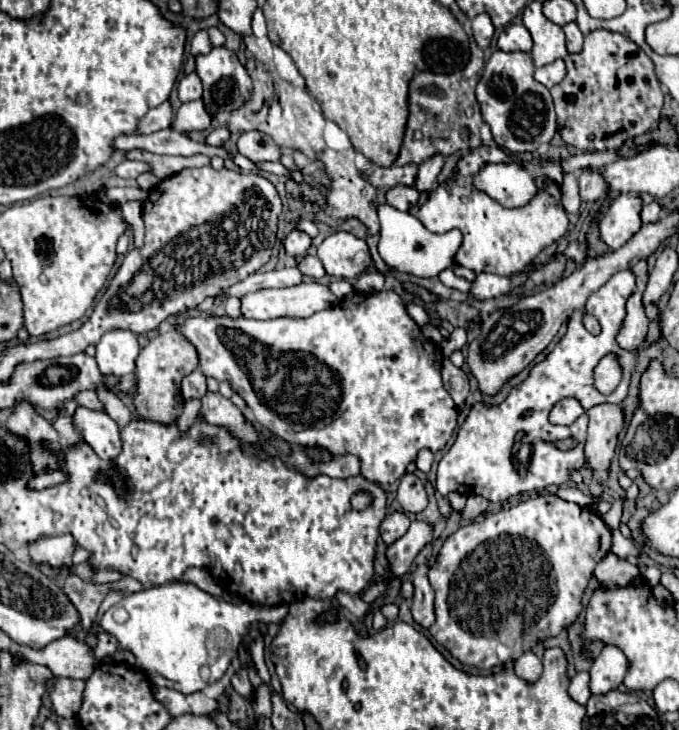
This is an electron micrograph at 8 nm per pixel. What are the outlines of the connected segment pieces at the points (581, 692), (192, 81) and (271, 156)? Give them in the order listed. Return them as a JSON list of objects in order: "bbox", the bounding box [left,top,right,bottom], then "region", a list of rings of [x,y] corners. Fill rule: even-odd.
[{"bbox":[569,673,591,705],"region":[[[577,673],[571,683],[569,683],[569,695],[579,703],[579,705],[585,705],[591,697],[589,693],[589,675],[587,673]]]},{"bbox":[177,73,203,103],"region":[[[197,73],[185,75],[185,77],[179,81],[177,91],[179,91],[181,103],[189,103],[189,101],[195,101],[195,99],[201,99],[201,95],[203,95],[203,85],[201,85]]]},{"bbox":[237,131,281,161],"region":[[[261,131],[241,133],[237,141],[237,149],[249,161],[277,161],[281,155],[275,141],[271,141],[271,137],[267,137]]]}]

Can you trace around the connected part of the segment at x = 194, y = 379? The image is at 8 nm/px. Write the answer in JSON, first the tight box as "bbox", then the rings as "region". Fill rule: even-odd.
{"bbox":[181,369,207,401],"region":[[[195,369],[191,375],[187,375],[181,383],[181,395],[185,401],[189,399],[201,399],[207,393],[205,385],[205,375],[201,369]]]}

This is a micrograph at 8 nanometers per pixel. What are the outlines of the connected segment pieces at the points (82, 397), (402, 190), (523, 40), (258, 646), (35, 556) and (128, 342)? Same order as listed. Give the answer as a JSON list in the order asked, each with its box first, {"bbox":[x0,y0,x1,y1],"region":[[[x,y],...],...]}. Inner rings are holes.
[{"bbox":[75,391,105,411],"region":[[[87,391],[87,393],[79,393],[79,397],[75,397],[75,401],[77,401],[79,405],[87,407],[87,409],[95,409],[95,411],[105,411],[105,405],[103,405],[101,401],[99,401],[97,393],[91,393],[91,391]]]},{"bbox":[387,185,419,211],"region":[[[395,185],[387,191],[387,205],[399,209],[399,211],[409,211],[411,207],[415,207],[419,201],[419,191],[413,187],[405,187],[405,185]]]},{"bbox":[497,23,533,53],"region":[[[513,23],[501,31],[497,47],[501,51],[525,51],[525,53],[529,53],[533,47],[533,39],[531,39],[531,33],[527,31],[525,25]]]},{"bbox":[249,637,269,683],"region":[[[257,637],[249,643],[249,651],[251,651],[251,657],[253,657],[253,663],[261,675],[261,679],[265,683],[269,683],[269,671],[267,671],[267,665],[265,665],[265,659],[263,659],[263,653],[265,653],[265,645],[263,645],[263,637]]]},{"bbox":[27,535,77,581],"region":[[[73,535],[41,537],[27,543],[27,549],[35,565],[47,565],[57,571],[57,581],[65,581],[69,575],[73,575],[73,553],[77,549]]]},{"bbox":[97,331,139,375],"region":[[[111,331],[101,337],[97,347],[97,363],[103,375],[131,375],[135,373],[139,343],[135,333],[127,331]]]}]

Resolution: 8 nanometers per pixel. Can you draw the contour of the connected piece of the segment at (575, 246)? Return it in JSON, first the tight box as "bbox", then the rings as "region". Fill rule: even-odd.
{"bbox":[565,243,587,265],"region":[[[569,243],[565,249],[565,257],[583,265],[587,261],[587,243]]]}

